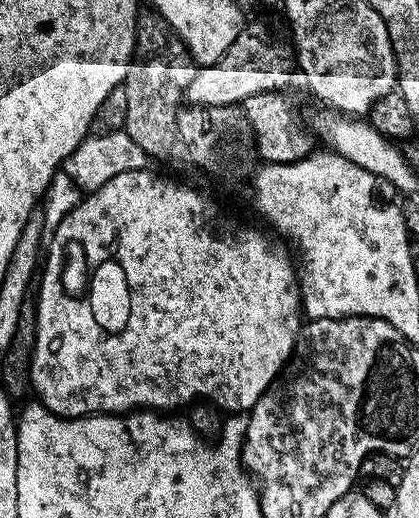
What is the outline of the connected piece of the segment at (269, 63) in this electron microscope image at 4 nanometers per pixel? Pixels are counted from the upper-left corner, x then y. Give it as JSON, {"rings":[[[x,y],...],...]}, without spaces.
{"rings":[[[257,23],[250,26],[248,24],[242,28],[235,41],[215,64],[200,66],[196,70],[187,86],[185,99],[188,104],[196,107],[237,105],[246,102],[246,99],[256,96],[257,93],[284,90],[291,67],[293,71],[292,58],[290,61],[283,48],[272,45],[266,29]]]}

